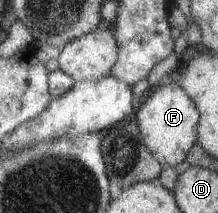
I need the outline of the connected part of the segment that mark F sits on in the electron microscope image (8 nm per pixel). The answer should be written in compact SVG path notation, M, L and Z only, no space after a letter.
M172 83L152 88L135 110L133 118L138 123L143 143L163 168L182 169L186 165L188 153L197 144L199 112L181 86Z

